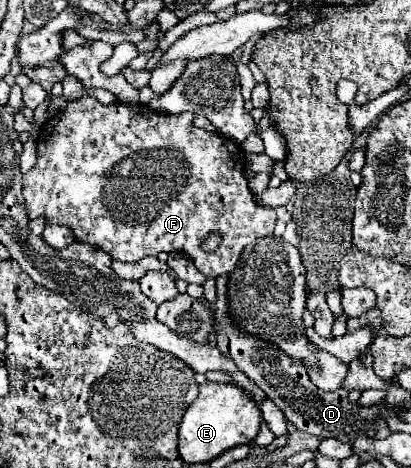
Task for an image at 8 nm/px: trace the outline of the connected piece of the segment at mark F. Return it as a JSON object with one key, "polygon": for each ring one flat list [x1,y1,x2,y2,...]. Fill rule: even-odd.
{"polygon":[[80,98,76,102,68,102,68,106,64,108,64,112,58,118,52,118,50,122,46,122,42,126,44,130,44,138,38,140,38,160,36,166,24,174,24,202,26,202,26,214,28,220,34,218,44,218,46,224,62,224,72,228,74,236,78,242,90,244,94,248,100,248,102,252,106,252,112,260,122,260,122,262,138,262,144,256,156,256,158,252,182,252,188,254,196,268,206,274,208,278,218,278,222,274,230,274,242,254,242,248,256,242,258,238,266,238,274,232,274,224,276,224,276,212,272,208,266,208,262,204,258,204,248,188,248,180,244,174,244,154,242,148,236,142,230,142,226,138,222,138,222,134,218,132,210,132,210,130,200,130,194,128,192,124,194,114,190,112,182,112,176,116,170,114,158,114,154,110,150,110,144,104,120,104,114,102,110,106,100,104,96,98],[210,232,220,232,222,234,222,242,214,252,204,252,200,248,202,240,210,234]]}

